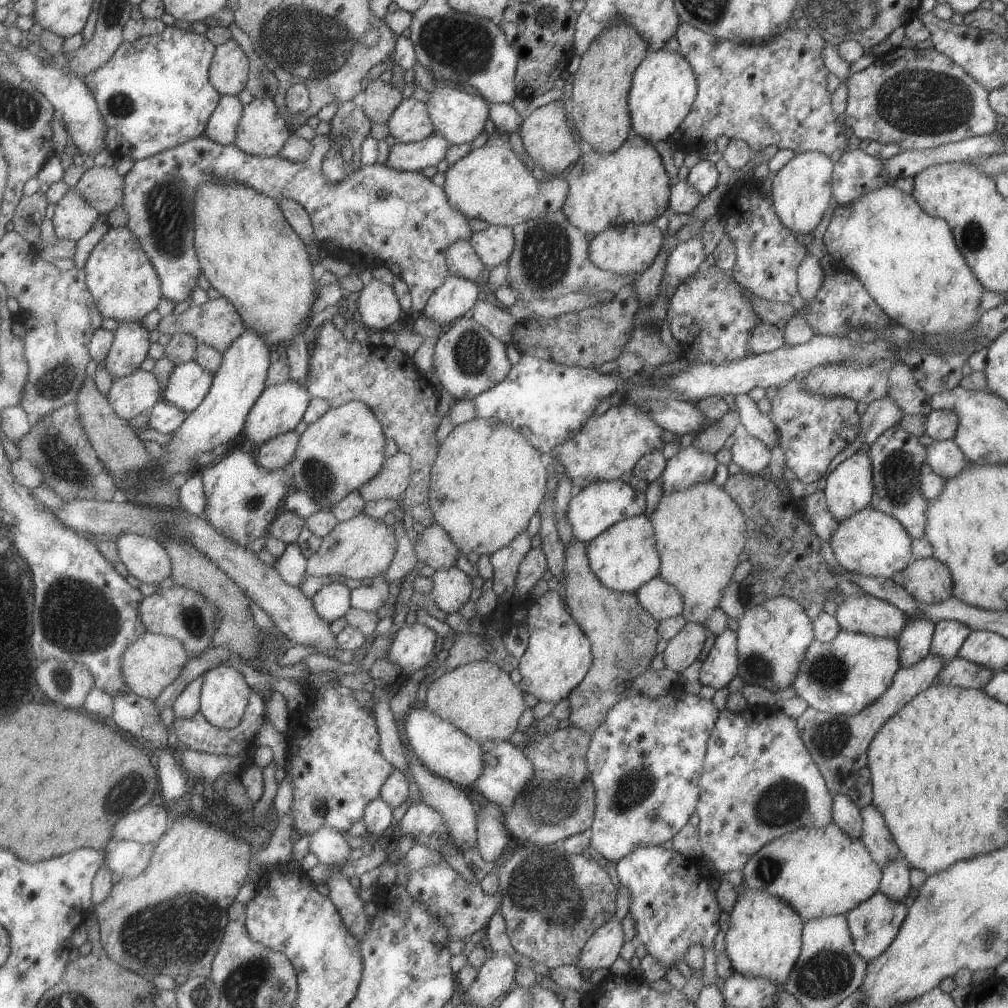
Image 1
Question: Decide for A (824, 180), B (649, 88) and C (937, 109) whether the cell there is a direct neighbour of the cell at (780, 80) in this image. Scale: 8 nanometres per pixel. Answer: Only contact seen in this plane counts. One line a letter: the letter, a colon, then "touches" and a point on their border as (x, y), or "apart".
A: touches (813, 150)
B: touches (695, 90)
C: touches (843, 124)

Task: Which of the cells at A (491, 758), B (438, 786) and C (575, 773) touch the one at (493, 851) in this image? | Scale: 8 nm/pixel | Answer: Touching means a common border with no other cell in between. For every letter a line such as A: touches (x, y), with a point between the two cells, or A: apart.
A: touches (496, 805)
B: touches (475, 832)
C: touches (507, 831)

